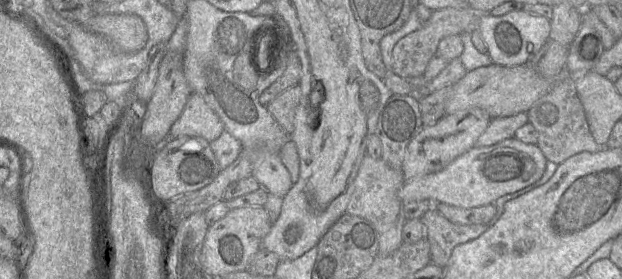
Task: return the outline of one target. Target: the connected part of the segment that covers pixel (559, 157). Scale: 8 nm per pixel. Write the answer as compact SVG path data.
M572 77L557 82L547 94L533 104L527 115L528 122L534 126L538 134L536 145L547 161L559 165L576 154L597 153L603 149L595 142L590 132L586 113L576 90L575 79Z

